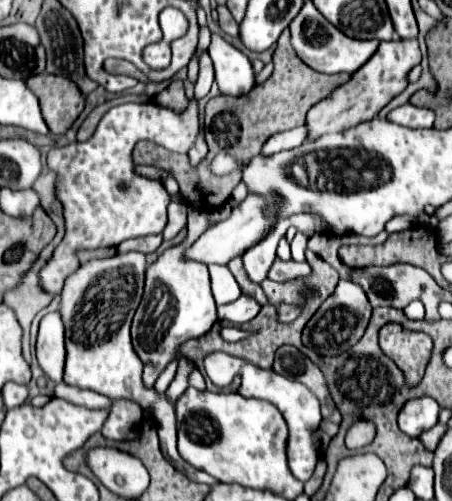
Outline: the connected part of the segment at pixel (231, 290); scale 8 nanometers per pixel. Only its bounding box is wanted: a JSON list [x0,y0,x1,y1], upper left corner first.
[209,264,241,304]

